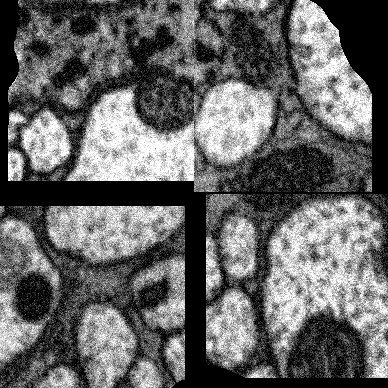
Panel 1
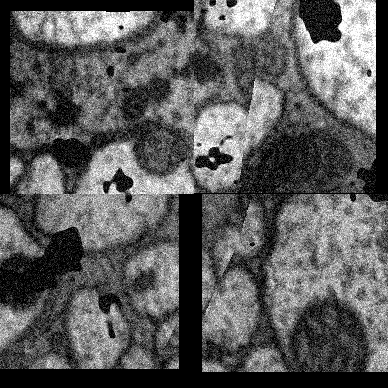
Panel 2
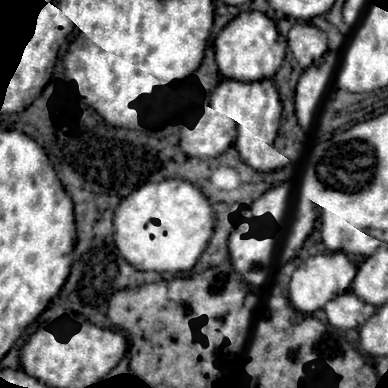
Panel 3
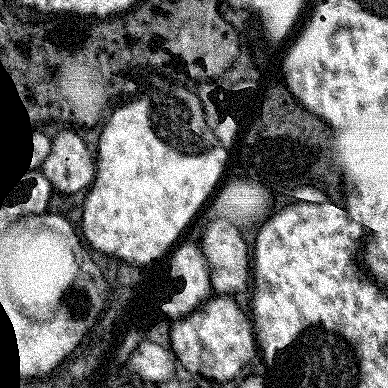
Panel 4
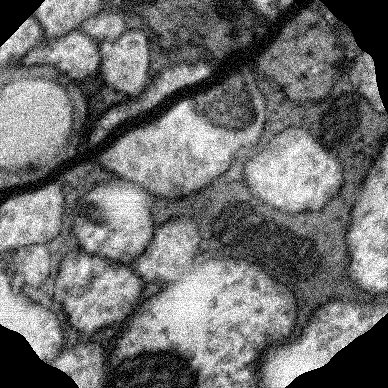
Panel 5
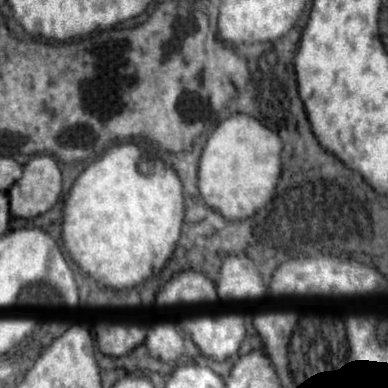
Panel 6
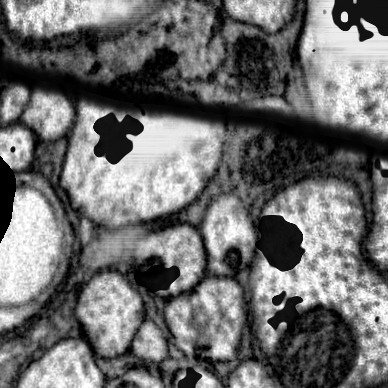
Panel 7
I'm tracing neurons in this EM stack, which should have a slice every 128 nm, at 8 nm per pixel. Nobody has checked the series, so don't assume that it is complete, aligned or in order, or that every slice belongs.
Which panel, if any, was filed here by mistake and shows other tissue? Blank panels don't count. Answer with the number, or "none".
none

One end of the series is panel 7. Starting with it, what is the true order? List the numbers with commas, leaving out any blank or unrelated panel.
7, 5, 4, 1, 2, 6, 3

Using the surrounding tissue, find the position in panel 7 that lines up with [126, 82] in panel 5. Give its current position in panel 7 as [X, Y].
[59, 133]

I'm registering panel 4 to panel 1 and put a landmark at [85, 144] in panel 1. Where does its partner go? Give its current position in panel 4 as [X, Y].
[104, 171]

